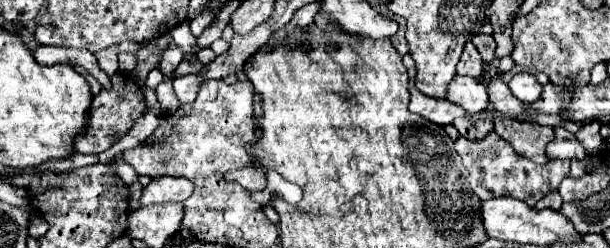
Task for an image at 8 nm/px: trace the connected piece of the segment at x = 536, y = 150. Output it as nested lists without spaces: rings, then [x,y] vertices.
[[[495,119],[495,133],[501,135],[511,147],[523,155],[529,157],[535,163],[545,163],[545,145],[553,139],[553,127],[541,127],[527,121],[515,121],[515,119]]]

